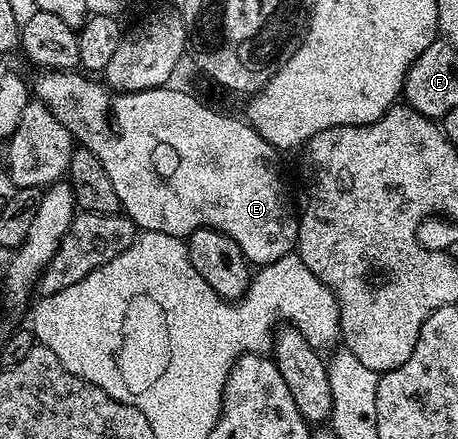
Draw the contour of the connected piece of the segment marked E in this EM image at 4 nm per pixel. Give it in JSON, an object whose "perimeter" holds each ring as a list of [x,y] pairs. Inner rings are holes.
{"perimeter":[[[44,71],[37,75],[40,76],[35,79],[34,83],[32,81],[30,85],[33,96],[39,102],[46,104],[51,112],[62,122],[62,125],[66,125],[66,129],[71,133],[73,140],[77,144],[90,149],[90,153],[94,153],[94,157],[98,157],[98,161],[102,161],[102,169],[106,169],[106,173],[110,177],[110,185],[114,185],[114,193],[118,193],[118,201],[123,214],[132,219],[141,232],[157,231],[167,235],[187,237],[195,233],[199,227],[212,227],[215,231],[226,233],[226,237],[230,237],[236,242],[242,249],[244,258],[252,265],[273,263],[284,255],[293,254],[296,246],[298,223],[294,218],[293,212],[291,215],[284,208],[284,183],[280,180],[279,169],[276,168],[277,148],[273,147],[271,143],[267,143],[243,118],[235,119],[232,115],[223,115],[222,112],[215,111],[212,107],[207,107],[202,100],[195,99],[194,96],[187,95],[184,91],[175,91],[175,86],[172,85],[155,87],[145,91],[125,91],[113,94],[107,86],[101,85],[99,82],[96,84],[92,80],[95,78],[89,77],[84,73],[77,73],[76,71]]]}

